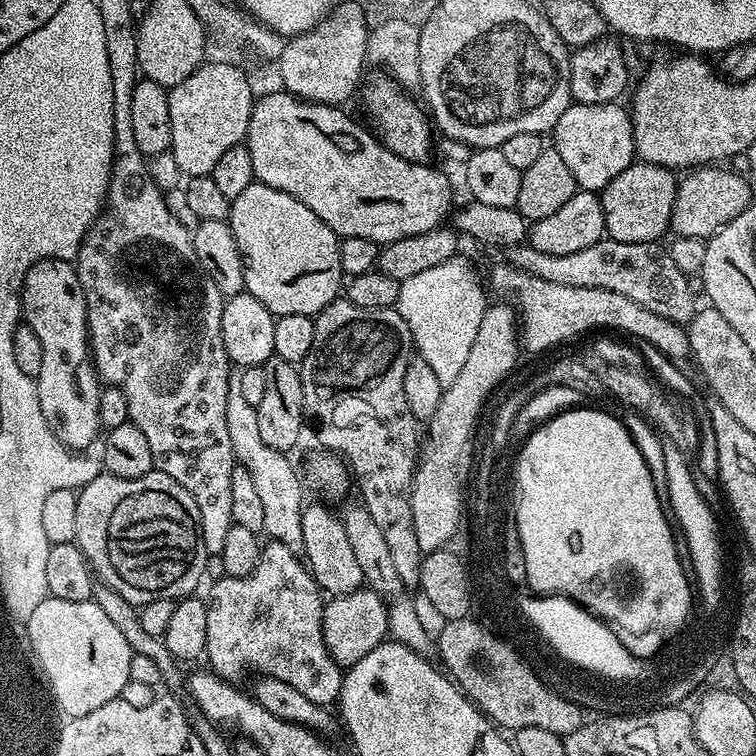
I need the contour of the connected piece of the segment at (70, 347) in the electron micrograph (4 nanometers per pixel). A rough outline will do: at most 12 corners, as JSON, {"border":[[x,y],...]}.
{"border":[[66,260],[32,264],[23,319],[36,393],[65,448],[102,432],[86,298]]}

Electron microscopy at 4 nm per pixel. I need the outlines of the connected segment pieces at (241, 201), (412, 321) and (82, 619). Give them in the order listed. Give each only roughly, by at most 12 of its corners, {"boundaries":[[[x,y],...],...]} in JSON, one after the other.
{"boundaries":[[[253,182],[231,201],[244,287],[273,316],[341,295],[336,233]],[[457,254],[401,281],[394,307],[454,382],[488,300]],[[48,596],[29,638],[65,717],[117,699],[134,648],[92,600]]]}

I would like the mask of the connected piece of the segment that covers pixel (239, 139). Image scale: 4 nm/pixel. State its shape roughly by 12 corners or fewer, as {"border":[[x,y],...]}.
{"border":[[205,62],[168,93],[185,177],[245,143],[252,84]]}

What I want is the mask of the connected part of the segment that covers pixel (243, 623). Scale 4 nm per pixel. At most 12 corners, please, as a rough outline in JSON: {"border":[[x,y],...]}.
{"border":[[268,542],[250,575],[206,595],[207,667],[300,668],[335,705],[325,597],[295,551]]}

